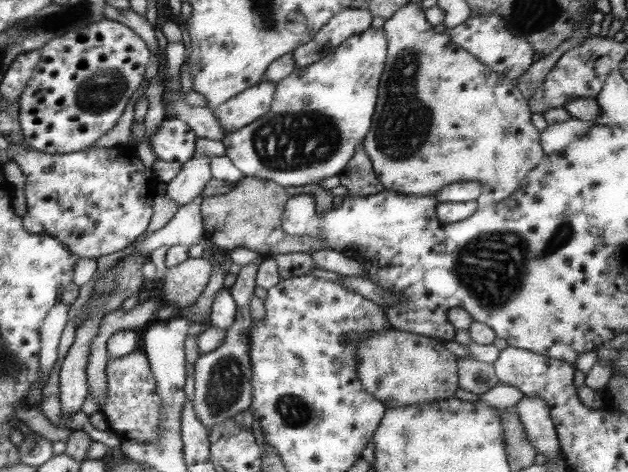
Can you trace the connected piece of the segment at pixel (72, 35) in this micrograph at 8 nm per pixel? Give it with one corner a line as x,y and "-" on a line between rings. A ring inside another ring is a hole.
107,19
88,23
50,39
37,51
41,54
33,75
18,99
18,122
24,144
48,154
73,153
83,150
115,125
127,99
143,79
149,63
149,46
121,22

